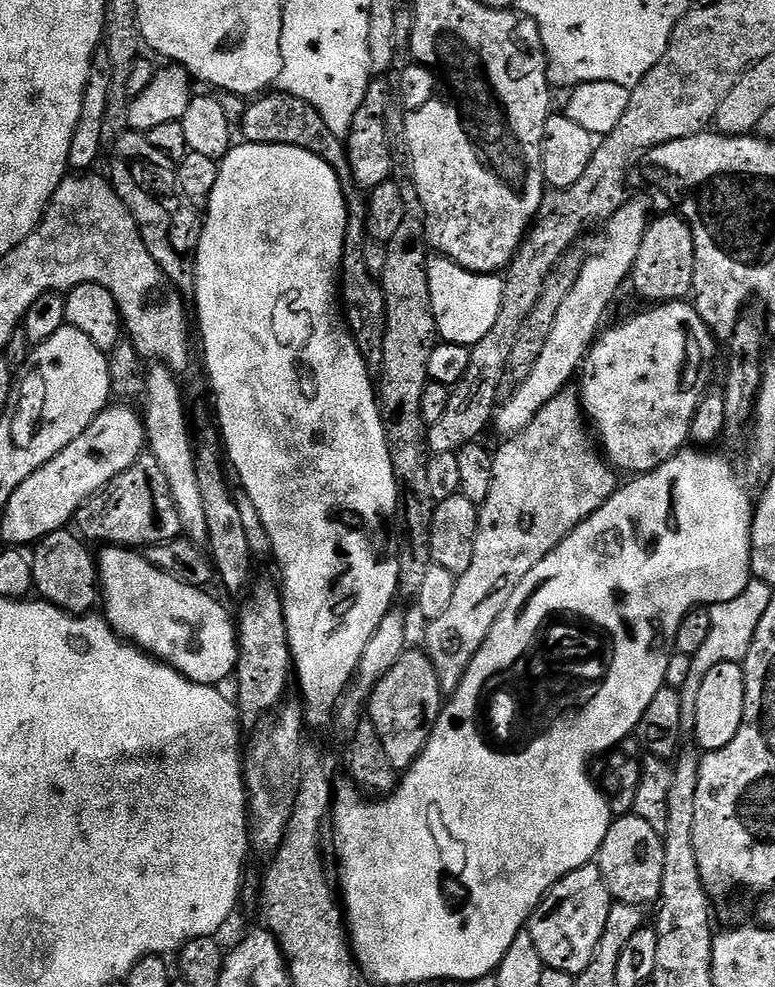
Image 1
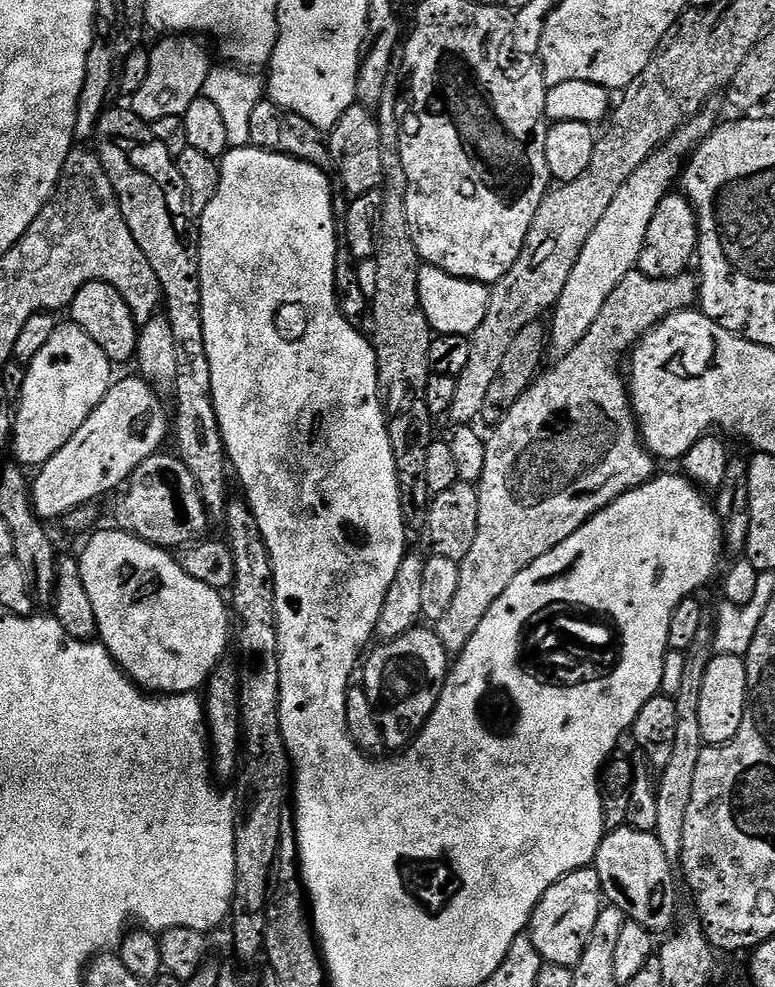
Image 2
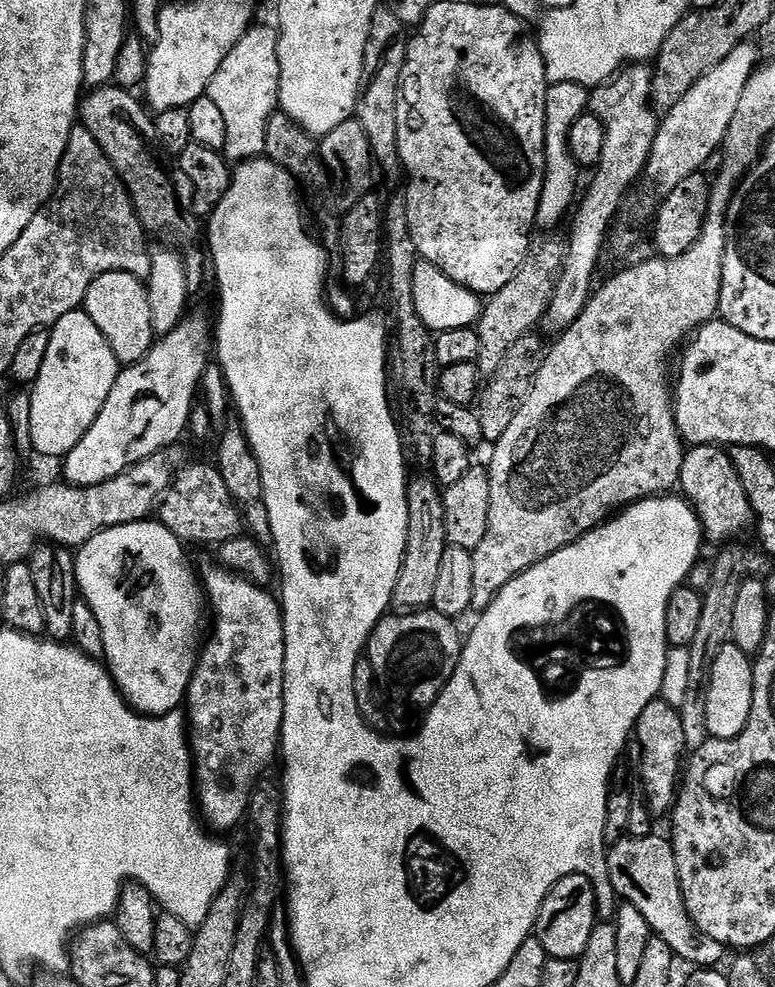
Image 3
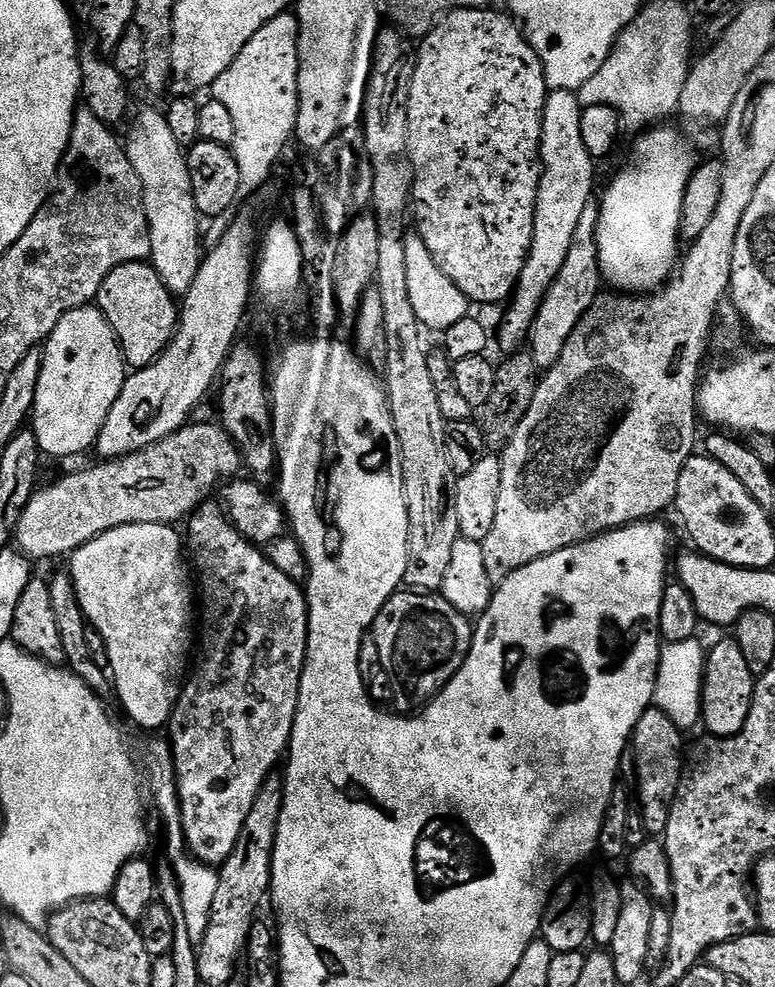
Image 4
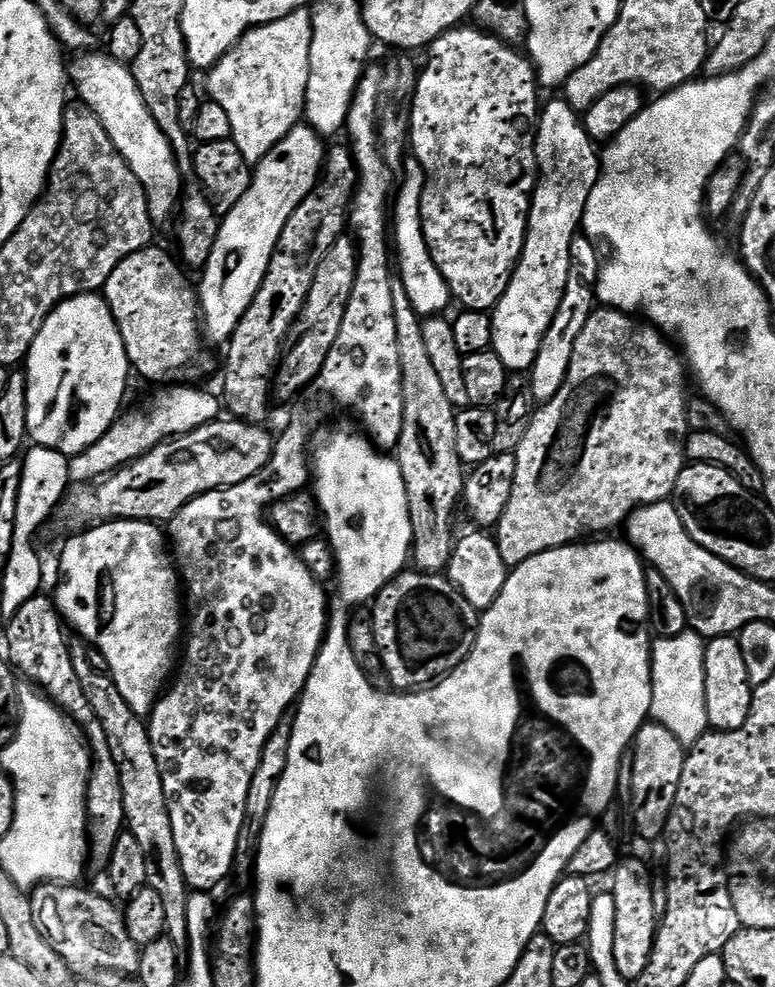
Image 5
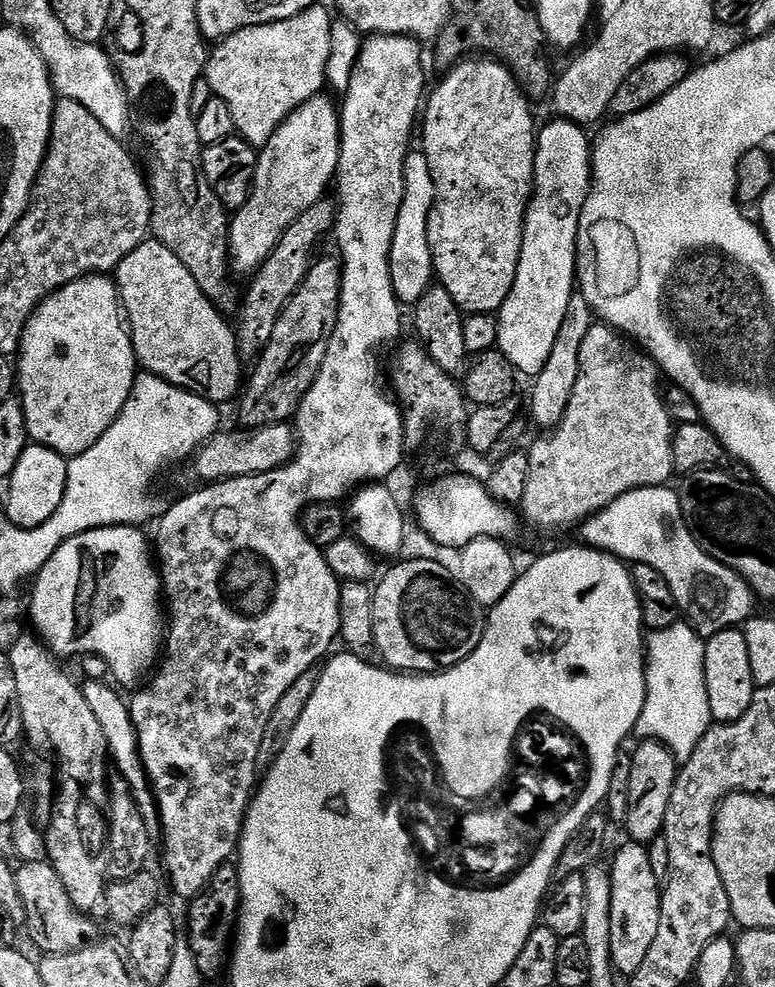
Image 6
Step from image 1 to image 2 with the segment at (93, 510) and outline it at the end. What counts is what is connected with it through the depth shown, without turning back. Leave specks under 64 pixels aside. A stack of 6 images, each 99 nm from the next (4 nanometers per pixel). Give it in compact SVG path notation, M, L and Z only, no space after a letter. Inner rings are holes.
M157 454L146 458L146 462L142 462L142 466L138 466L132 472L132 479L123 489L123 492L125 491L124 497L120 500L119 527L146 542L157 544L159 548L179 550L185 544L193 544L195 540L209 535L208 519L210 519L210 513L204 507L204 500L200 496L200 487L194 474L180 461L179 455L164 455Z

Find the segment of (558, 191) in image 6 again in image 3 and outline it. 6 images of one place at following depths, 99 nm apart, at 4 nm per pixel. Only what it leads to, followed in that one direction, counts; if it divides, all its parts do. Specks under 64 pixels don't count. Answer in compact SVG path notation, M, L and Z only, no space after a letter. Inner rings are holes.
M562 82L561 84L553 84L548 89L546 94L546 146L544 147L546 170L544 171L542 198L538 204L538 214L536 215L537 229L556 230L556 227L563 222L564 215L568 211L569 215L577 203L576 187L580 184L582 169L570 154L568 139L570 138L570 126L574 126L574 122L578 122L578 118L585 115L589 108L589 89L580 84Z

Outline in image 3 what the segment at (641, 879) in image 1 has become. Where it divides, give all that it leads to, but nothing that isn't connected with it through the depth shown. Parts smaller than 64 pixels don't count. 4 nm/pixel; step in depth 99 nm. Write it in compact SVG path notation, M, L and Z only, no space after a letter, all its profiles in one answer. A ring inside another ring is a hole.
M659 834L636 837L625 836L618 843L609 847L605 857L611 885L614 886L616 895L621 901L641 911L642 918L645 918L653 935L662 938L666 942L666 946L670 946L673 957L680 959L681 956L686 963L696 964L692 966L700 970L716 968L723 962L726 949L722 942L714 942L714 938L710 938L706 934L702 934L702 930L698 930L698 926L686 910L686 902L680 886L668 885L668 852L671 848L671 841L667 837L660 837Z

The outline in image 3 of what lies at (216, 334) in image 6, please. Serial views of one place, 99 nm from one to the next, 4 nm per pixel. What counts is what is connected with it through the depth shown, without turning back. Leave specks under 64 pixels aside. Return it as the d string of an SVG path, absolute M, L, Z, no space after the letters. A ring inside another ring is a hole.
M107 272L94 278L84 289L82 311L102 330L106 342L110 342L110 350L114 350L114 358L122 366L137 364L152 349L156 331L152 325L148 289L141 277Z

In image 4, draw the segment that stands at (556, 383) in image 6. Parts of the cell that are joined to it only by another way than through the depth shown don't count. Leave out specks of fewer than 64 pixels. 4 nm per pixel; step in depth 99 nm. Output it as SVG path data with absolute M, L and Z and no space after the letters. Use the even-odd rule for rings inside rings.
M595 203L588 204L586 210L582 210L578 230L574 230L570 250L566 250L562 270L558 270L550 290L544 295L543 302L540 303L540 309L532 323L532 331L529 332L526 341L537 369L552 368L554 362L558 362L558 358L562 358L562 349L566 347L570 334L574 334L574 330L582 322L586 310L590 310L596 297L601 295L602 273L598 258L598 246L596 245L596 227L599 221L599 207Z

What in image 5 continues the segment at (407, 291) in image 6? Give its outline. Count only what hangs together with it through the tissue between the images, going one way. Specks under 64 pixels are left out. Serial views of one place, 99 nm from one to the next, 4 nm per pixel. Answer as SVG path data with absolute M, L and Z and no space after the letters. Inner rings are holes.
M408 158L404 161L402 175L404 182L401 186L399 183L394 200L394 256L398 261L398 279L410 298L410 306L414 306L422 318L439 316L449 311L448 304L451 305L453 299L446 278L442 278L438 266L434 266L434 258L430 258L430 246L426 246L426 234L422 230L424 171L414 158Z

